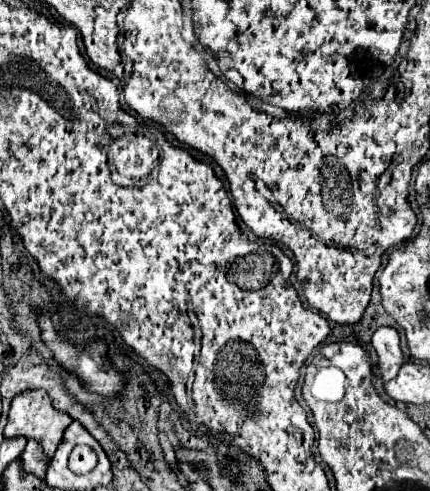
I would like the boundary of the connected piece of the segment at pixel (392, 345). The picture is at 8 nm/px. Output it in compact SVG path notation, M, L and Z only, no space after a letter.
M379 327L371 339L377 355L379 355L379 369L383 379L389 381L397 375L399 367L403 365L403 353L399 347L399 335L393 327Z

